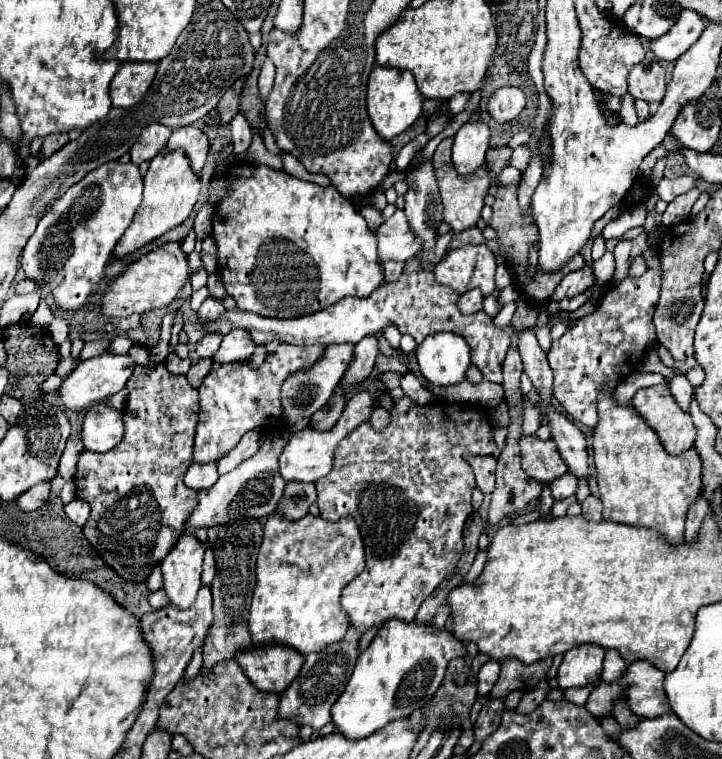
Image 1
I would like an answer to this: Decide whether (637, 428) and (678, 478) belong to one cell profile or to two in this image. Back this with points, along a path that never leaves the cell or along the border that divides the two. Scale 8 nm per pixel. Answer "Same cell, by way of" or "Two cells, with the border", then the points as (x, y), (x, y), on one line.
Same cell, by way of (654, 462), (673, 482)

